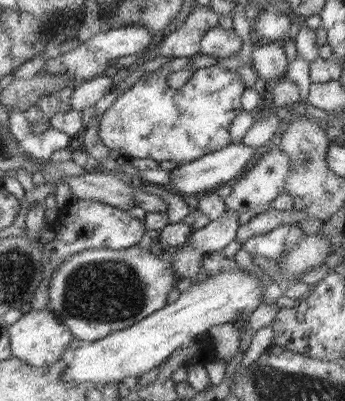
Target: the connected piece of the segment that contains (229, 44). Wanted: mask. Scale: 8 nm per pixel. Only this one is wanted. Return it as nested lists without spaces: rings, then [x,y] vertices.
[[[218,26],[206,32],[201,40],[199,52],[221,59],[235,55],[241,46],[242,41],[236,32]]]

